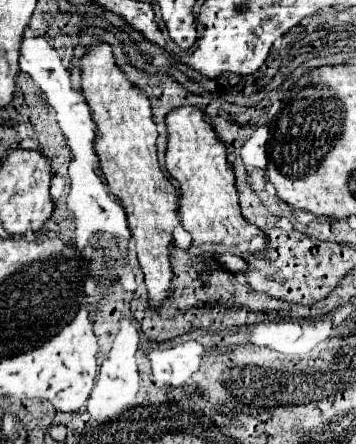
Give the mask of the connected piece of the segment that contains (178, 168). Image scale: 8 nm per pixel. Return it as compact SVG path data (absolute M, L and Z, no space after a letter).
M197 106L173 108L165 116L167 124L167 152L165 168L181 184L179 216L181 226L193 236L193 248L199 248L209 258L217 260L221 254L235 254L243 260L267 250L267 236L247 222L239 208L239 194L235 188L233 166L227 162L227 146L219 140L213 126Z

